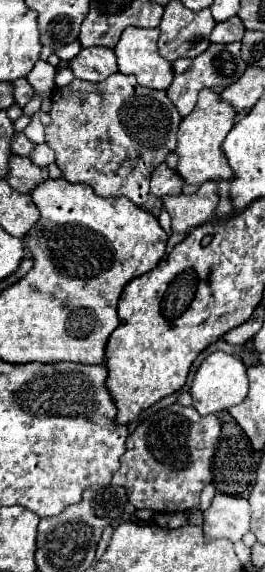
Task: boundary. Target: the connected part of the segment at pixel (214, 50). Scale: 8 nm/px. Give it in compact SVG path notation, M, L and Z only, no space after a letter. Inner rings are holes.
M229 43L229 45L209 45L209 49L203 55L197 55L195 59L177 59L173 63L173 83L167 89L167 95L171 103L177 107L179 115L185 117L193 111L197 103L197 95L205 87L227 87L243 75L247 65L243 65L243 59L239 57L241 43Z

